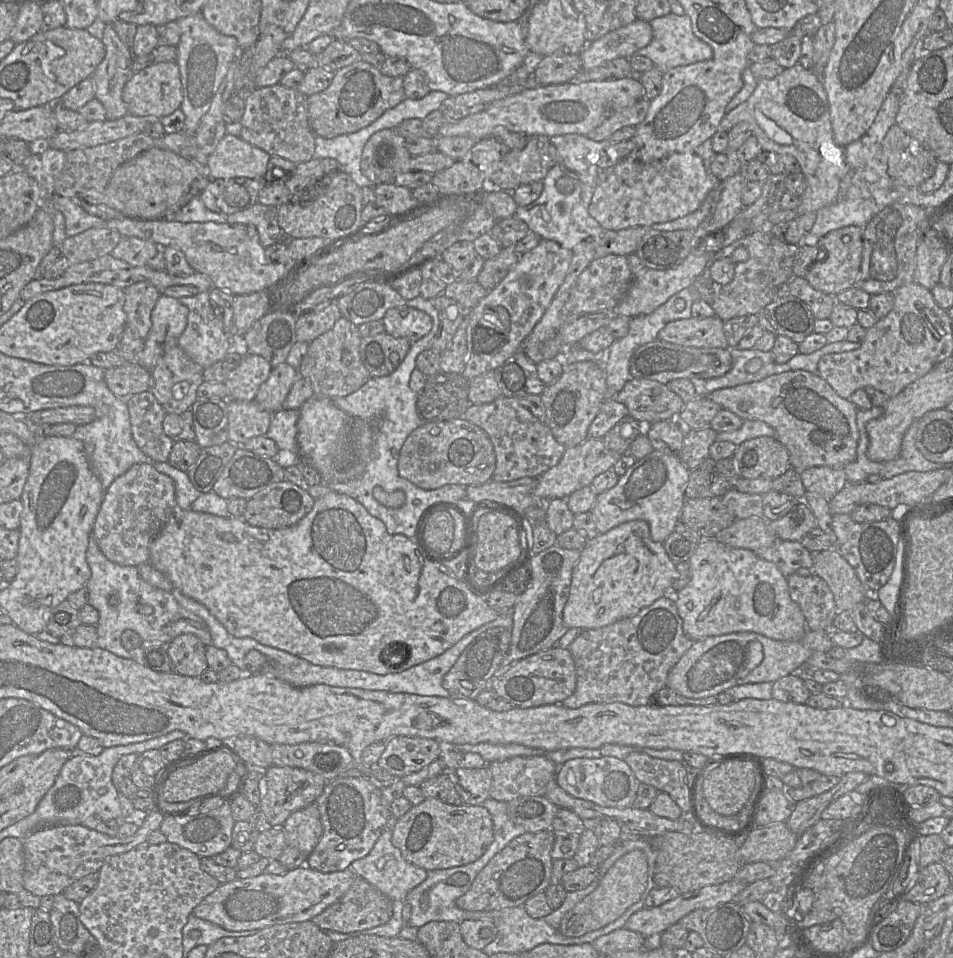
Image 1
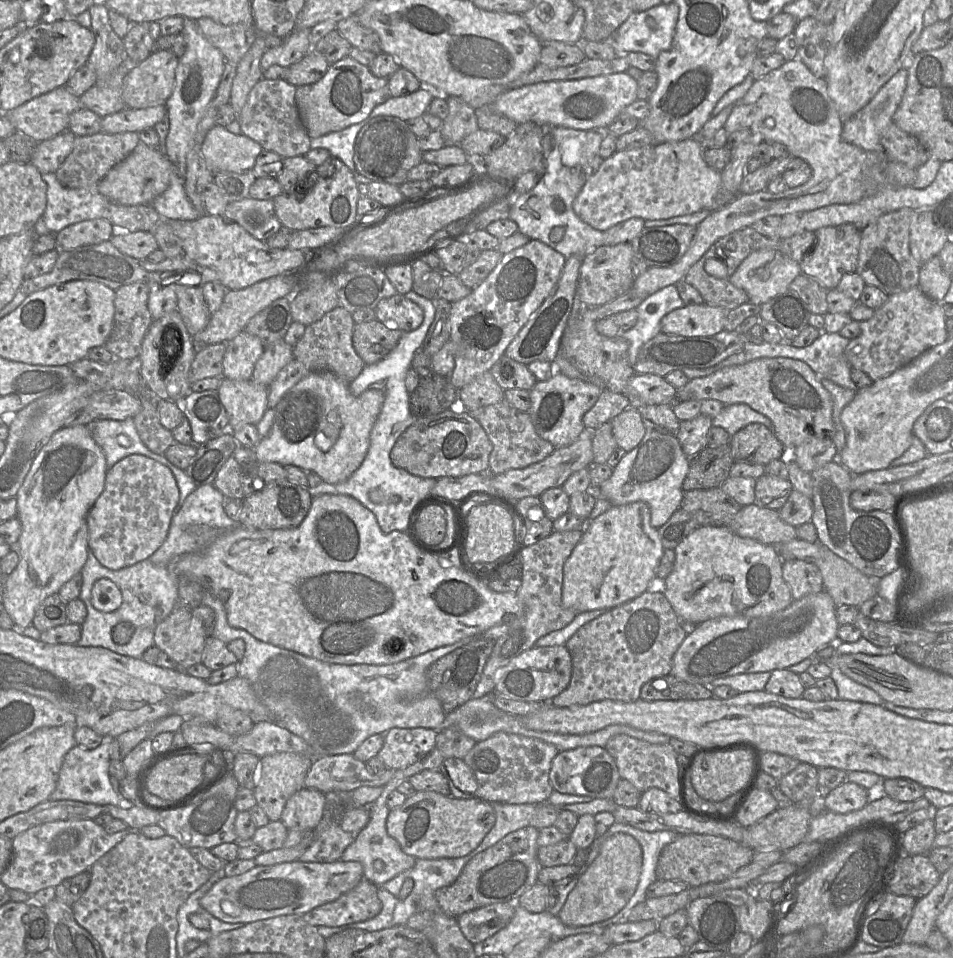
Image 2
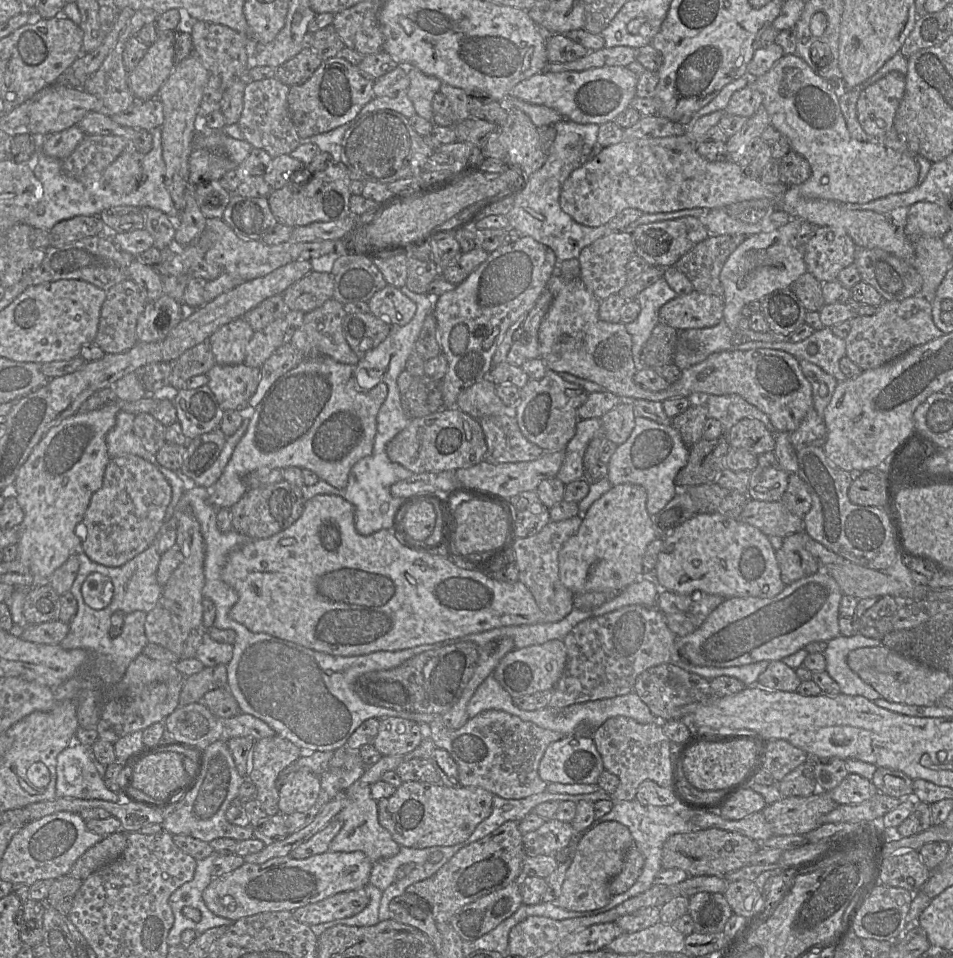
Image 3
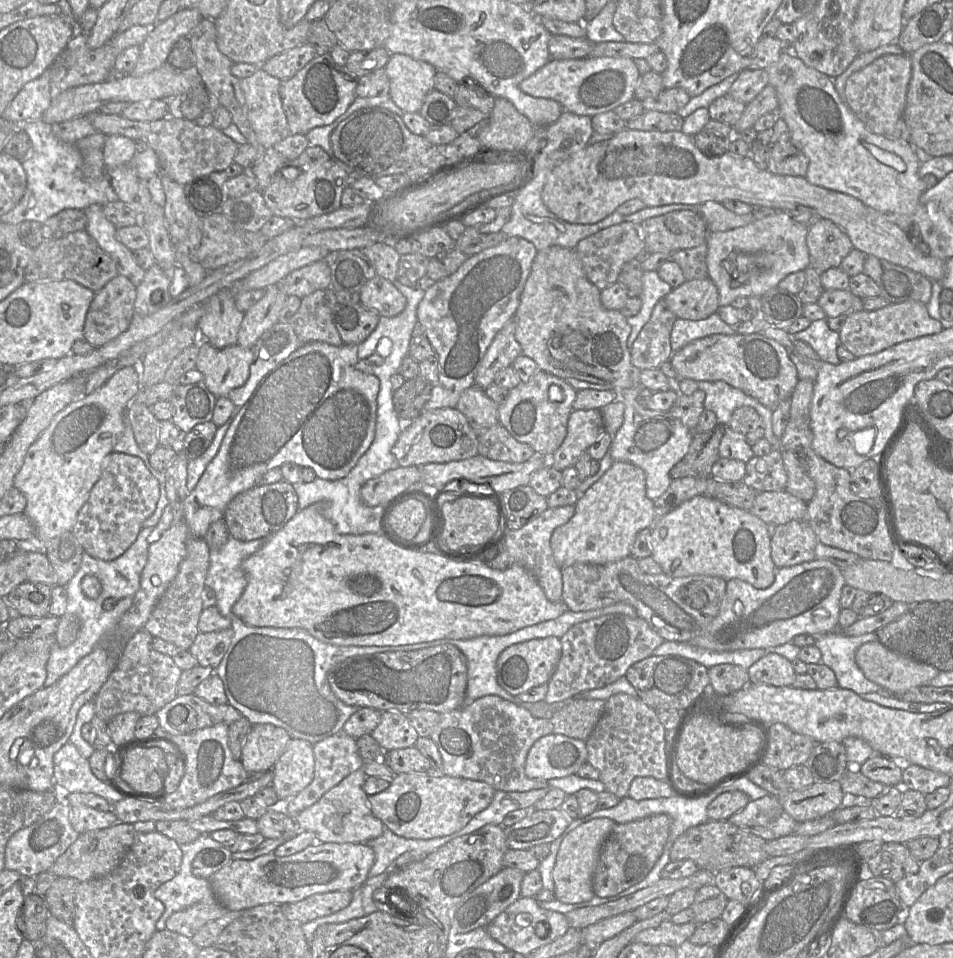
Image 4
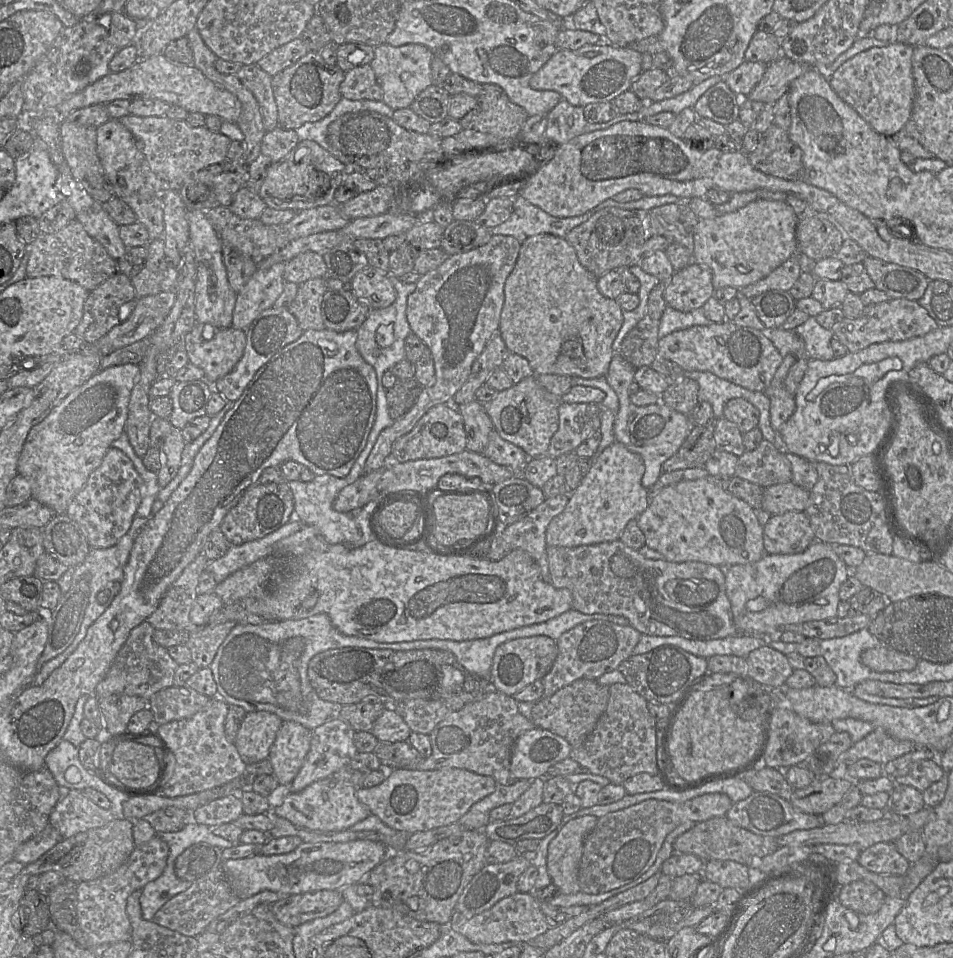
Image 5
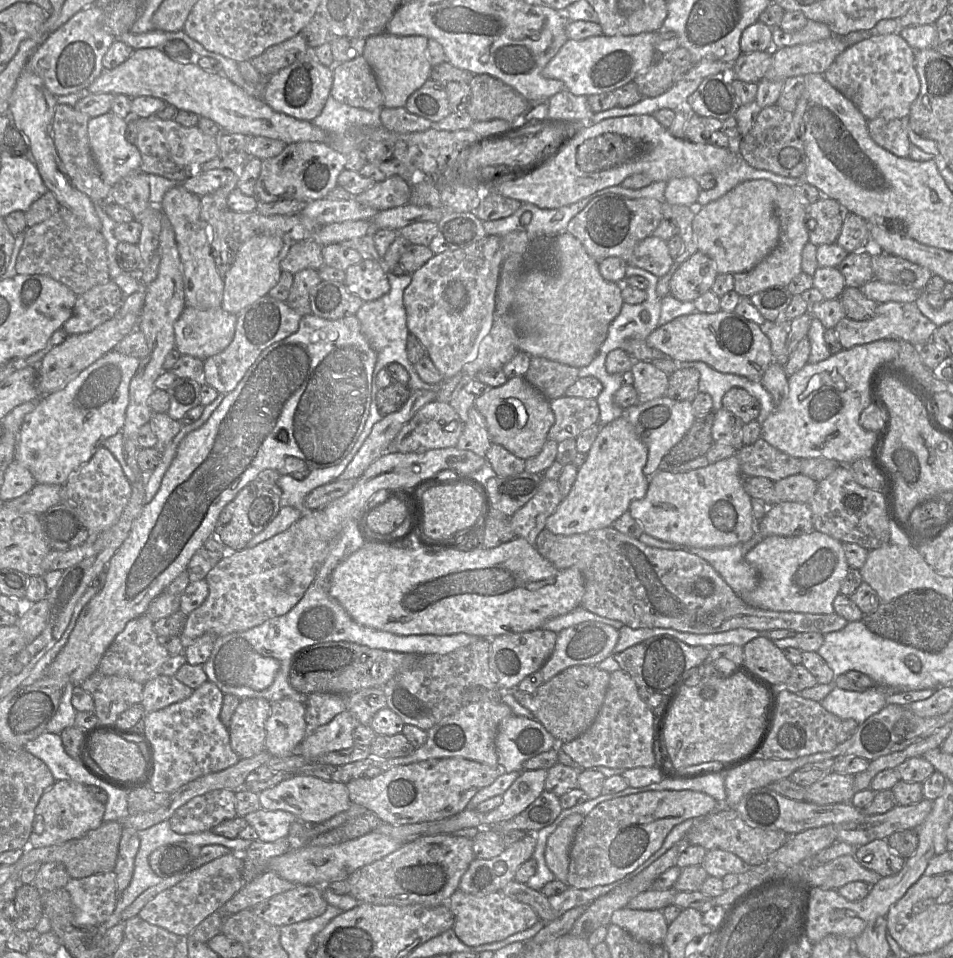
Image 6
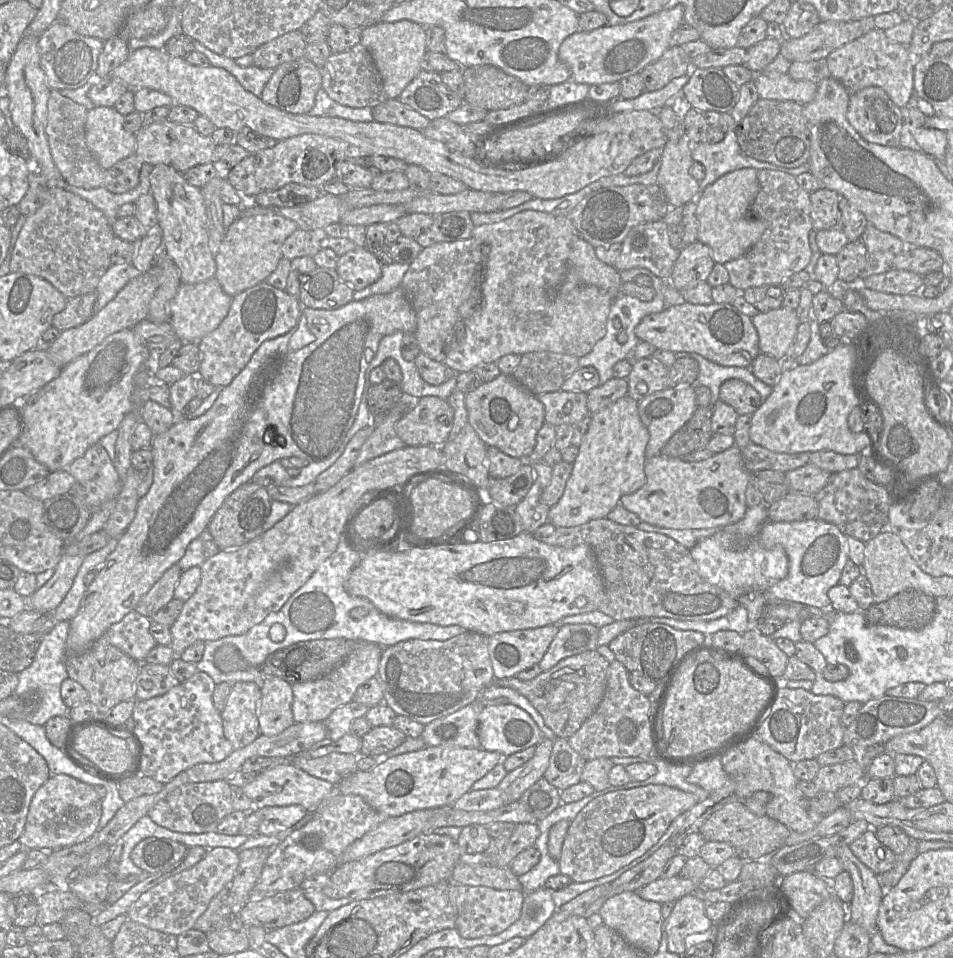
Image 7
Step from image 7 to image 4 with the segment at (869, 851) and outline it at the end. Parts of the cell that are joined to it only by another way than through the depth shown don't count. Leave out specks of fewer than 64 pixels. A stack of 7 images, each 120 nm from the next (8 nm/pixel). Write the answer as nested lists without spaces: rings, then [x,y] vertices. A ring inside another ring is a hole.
[[[884,843],[876,855],[867,861],[874,876],[898,881],[919,871],[920,862],[915,860],[905,843]]]

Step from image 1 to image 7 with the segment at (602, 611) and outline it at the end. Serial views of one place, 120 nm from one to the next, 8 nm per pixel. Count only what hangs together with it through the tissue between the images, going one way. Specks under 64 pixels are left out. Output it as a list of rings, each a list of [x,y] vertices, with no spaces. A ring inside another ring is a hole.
[[[629,395],[590,414],[590,423],[580,446],[572,472],[559,501],[550,507],[548,523],[572,527],[590,520],[607,518],[623,495],[640,489],[646,482],[644,463],[649,432],[640,419],[638,402]]]

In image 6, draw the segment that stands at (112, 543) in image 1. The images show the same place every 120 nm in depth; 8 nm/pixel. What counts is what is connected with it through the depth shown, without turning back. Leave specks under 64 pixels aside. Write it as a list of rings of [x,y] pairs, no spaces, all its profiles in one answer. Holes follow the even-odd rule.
[[[99,447],[92,458],[72,473],[62,486],[62,499],[78,515],[89,532],[89,539],[114,525],[131,497],[131,484],[114,455]]]

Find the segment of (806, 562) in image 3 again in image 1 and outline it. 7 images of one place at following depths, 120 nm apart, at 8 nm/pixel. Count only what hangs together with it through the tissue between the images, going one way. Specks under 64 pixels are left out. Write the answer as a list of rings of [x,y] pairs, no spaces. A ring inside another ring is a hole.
[[[793,573],[786,578],[790,598],[800,607],[810,631],[831,631],[837,613],[833,594],[826,582],[815,574],[801,576]]]

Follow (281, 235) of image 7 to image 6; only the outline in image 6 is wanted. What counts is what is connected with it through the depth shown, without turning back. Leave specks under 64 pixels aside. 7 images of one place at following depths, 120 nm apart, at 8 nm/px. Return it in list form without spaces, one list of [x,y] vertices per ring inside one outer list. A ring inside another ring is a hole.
[[[256,235],[239,245],[235,262],[223,276],[224,291],[221,307],[237,315],[242,309],[268,295],[281,274],[281,261],[294,243],[288,237]]]

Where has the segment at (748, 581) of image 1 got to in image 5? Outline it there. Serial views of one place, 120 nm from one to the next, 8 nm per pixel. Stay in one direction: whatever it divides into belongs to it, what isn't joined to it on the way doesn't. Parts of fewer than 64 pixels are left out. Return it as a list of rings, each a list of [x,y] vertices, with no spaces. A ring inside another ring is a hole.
[[[710,475],[662,488],[650,497],[647,509],[635,520],[645,536],[646,545],[660,552],[665,560],[670,562],[697,561],[718,566],[723,570],[737,564],[755,563],[767,554],[763,545],[763,526],[759,523],[754,509],[727,492],[723,479]]]

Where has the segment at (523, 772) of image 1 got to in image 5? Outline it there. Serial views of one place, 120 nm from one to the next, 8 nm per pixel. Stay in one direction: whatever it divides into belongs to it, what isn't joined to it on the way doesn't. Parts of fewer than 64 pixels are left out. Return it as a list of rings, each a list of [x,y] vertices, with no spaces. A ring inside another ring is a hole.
[[[490,691],[481,700],[450,711],[428,735],[432,754],[419,763],[410,763],[403,769],[437,770],[460,768],[479,775],[491,776],[501,785],[512,784],[515,780],[510,772],[511,756],[518,737],[535,728],[533,722],[519,712],[518,702],[512,696]]]

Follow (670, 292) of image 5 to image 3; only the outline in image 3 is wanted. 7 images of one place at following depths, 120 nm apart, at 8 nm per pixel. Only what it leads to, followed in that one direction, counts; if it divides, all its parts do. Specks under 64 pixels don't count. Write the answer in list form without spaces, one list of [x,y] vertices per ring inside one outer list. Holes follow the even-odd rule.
[[[693,290],[686,295],[678,295],[666,302],[660,309],[660,322],[671,326],[678,331],[701,329],[716,326],[723,320],[724,299]]]

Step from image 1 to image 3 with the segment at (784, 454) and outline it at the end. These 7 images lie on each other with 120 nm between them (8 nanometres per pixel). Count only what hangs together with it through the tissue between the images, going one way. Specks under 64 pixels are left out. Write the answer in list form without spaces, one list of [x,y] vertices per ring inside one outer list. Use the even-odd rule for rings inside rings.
[[[744,418],[728,431],[728,442],[733,448],[744,449],[756,456],[774,452],[775,437],[759,420]]]

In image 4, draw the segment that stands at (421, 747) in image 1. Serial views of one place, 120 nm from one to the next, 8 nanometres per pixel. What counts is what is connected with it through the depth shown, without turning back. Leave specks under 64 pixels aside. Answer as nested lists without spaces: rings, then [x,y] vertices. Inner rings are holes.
[[[388,710],[382,712],[381,722],[370,735],[384,752],[415,746],[419,738],[404,714]]]

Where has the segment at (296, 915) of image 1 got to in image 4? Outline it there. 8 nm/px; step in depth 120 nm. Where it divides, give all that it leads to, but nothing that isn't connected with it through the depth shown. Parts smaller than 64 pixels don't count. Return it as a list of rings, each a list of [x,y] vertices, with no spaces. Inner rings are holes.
[[[322,843],[285,857],[273,853],[253,860],[232,860],[210,878],[218,901],[228,911],[244,911],[262,904],[293,903],[311,895],[334,891],[353,891],[369,878],[375,853],[366,844]]]

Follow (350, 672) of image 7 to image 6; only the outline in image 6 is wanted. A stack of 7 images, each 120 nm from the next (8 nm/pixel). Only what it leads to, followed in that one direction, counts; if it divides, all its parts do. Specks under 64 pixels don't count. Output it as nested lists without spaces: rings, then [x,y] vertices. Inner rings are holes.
[[[312,693],[306,697],[305,721],[310,728],[329,723],[336,715],[346,710],[348,695]]]

